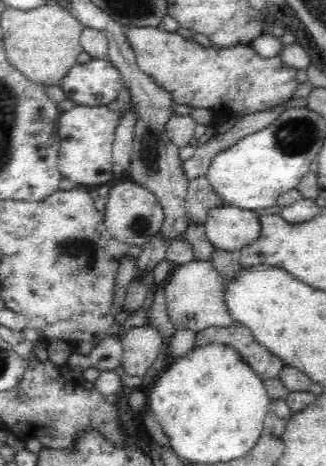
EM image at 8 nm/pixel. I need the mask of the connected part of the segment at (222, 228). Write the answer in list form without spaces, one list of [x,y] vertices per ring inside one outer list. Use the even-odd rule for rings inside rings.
[[[228,205],[210,209],[203,224],[208,241],[216,249],[235,255],[241,247],[256,241],[261,233],[258,212]]]

